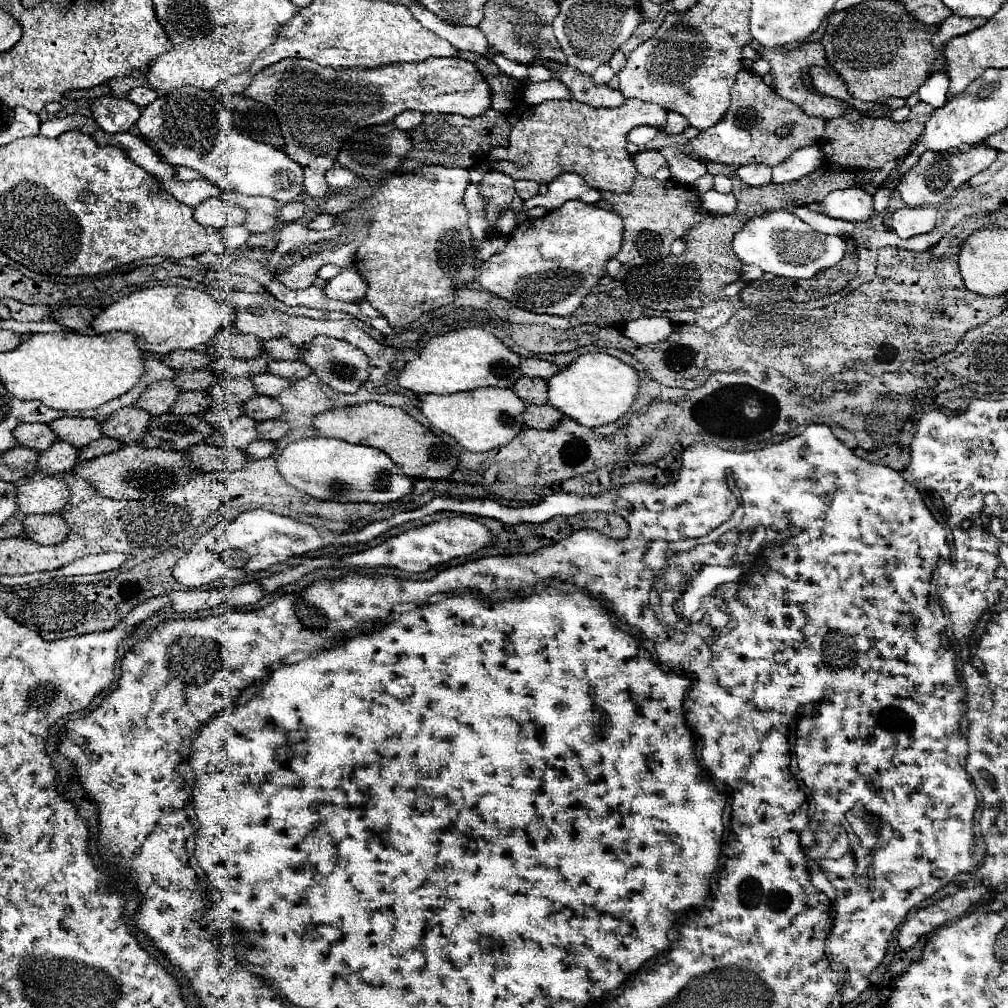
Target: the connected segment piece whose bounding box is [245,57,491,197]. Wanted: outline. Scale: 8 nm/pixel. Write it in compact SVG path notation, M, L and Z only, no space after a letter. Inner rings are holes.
M459 57L425 59L421 63L393 63L379 69L333 69L321 67L309 59L283 59L257 73L257 77L253 77L253 83L245 89L245 97L269 105L279 117L281 133L285 137L283 151L303 167L305 191L311 197L325 197L329 191L329 185L325 181L325 169L329 169L337 157L323 153L327 153L325 147L329 149L329 143L333 143L335 137L341 137L343 131L389 123L407 109L415 109L421 113L457 113L463 117L477 117L491 107L491 87L475 69L475 65Z

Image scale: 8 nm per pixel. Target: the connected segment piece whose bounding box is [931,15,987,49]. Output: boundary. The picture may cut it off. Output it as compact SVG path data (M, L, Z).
M951 15L947 17L947 21L939 27L937 35L933 37L933 47L935 49L943 49L945 43L957 35L963 35L963 33L969 33L977 27L983 27L987 23L987 19L983 17L959 17L959 15Z

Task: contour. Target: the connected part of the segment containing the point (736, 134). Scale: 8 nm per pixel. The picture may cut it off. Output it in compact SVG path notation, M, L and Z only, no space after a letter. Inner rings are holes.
M741 69L737 73L735 87L731 89L731 105L727 113L715 127L705 129L695 139L691 139L689 147L701 161L727 165L765 163L769 167L775 167L791 157L791 153L795 153L797 149L817 143L823 137L823 127L823 119L805 115L799 105L779 97L769 85L765 85L757 73ZM779 127L789 127L787 137L777 137Z

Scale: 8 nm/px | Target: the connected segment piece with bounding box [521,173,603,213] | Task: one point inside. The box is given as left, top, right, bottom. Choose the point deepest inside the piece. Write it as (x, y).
(568, 186)

